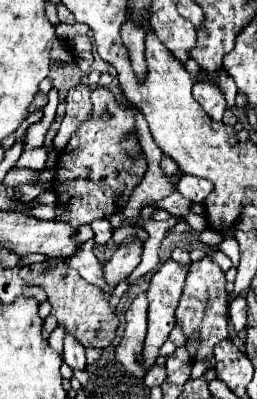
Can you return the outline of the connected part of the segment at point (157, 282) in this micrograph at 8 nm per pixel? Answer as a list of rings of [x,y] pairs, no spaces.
[[[169,260],[167,264],[161,264],[159,270],[151,278],[151,284],[147,290],[147,294],[149,294],[149,328],[147,328],[147,338],[145,338],[145,344],[141,350],[141,358],[143,358],[141,366],[145,366],[145,368],[151,368],[155,364],[163,342],[169,338],[169,332],[175,326],[175,308],[181,298],[181,290],[183,290],[187,272],[189,272],[189,266],[181,266],[175,260]]]

